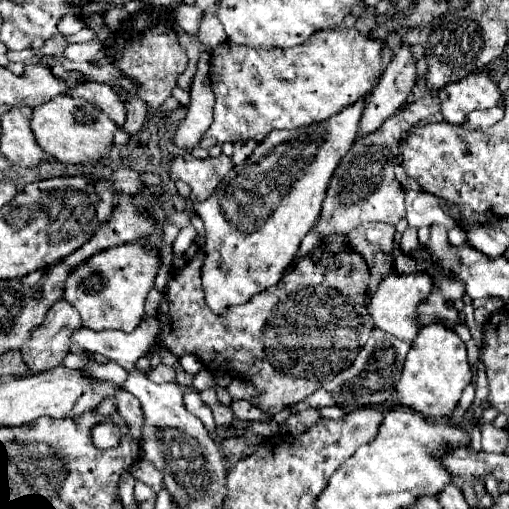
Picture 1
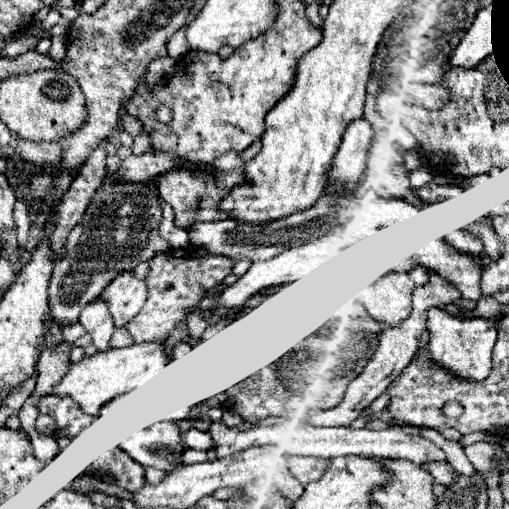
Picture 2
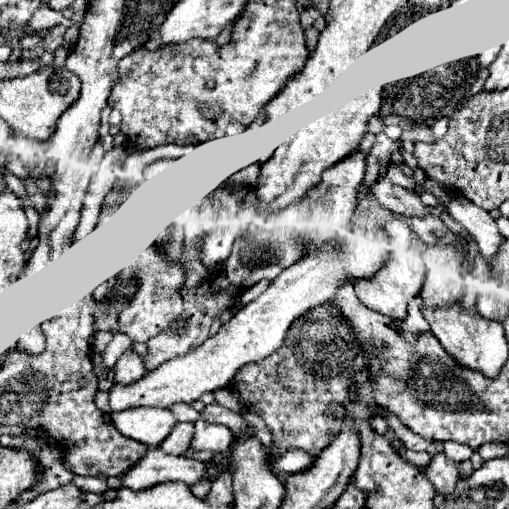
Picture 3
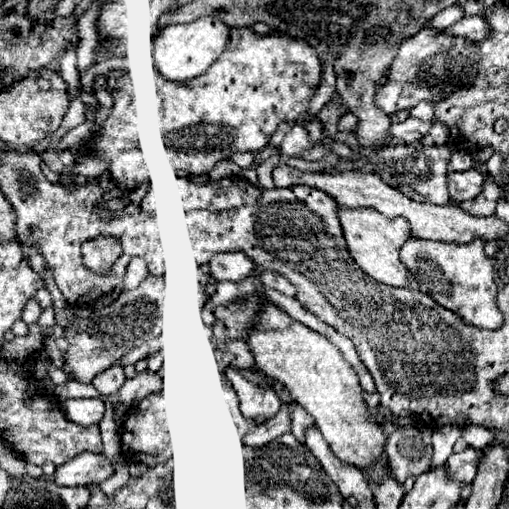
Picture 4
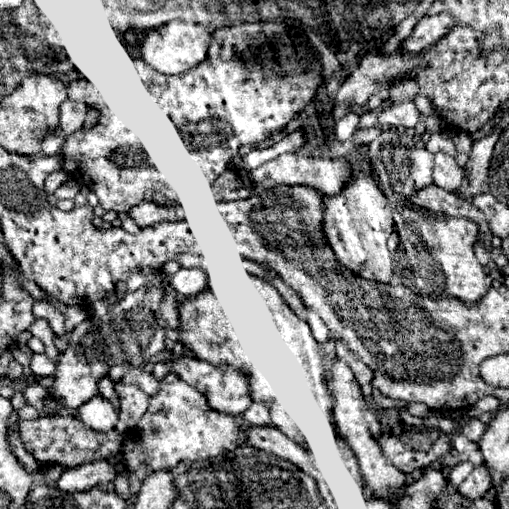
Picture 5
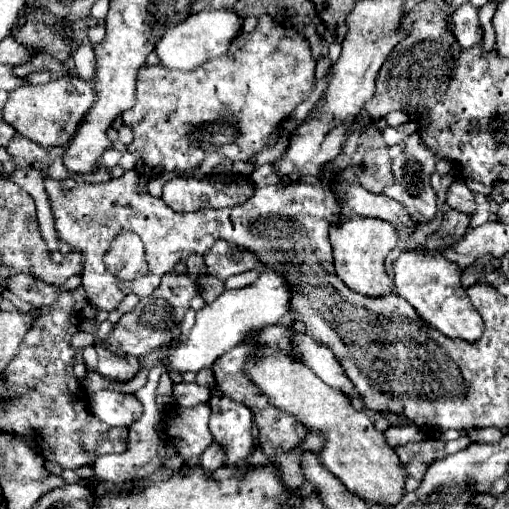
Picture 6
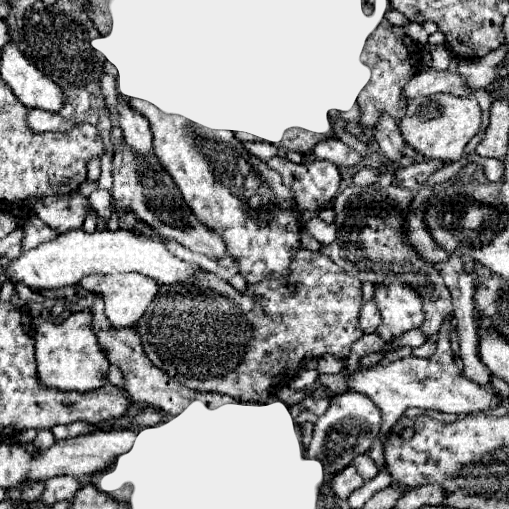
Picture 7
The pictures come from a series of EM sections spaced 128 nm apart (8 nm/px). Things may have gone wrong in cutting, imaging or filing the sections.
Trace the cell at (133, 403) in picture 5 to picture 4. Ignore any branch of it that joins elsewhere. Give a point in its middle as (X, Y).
(108, 382)

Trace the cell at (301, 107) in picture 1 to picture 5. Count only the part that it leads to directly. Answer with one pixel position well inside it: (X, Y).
(259, 76)

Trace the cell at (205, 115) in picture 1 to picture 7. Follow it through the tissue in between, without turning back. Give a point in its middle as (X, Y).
(332, 150)

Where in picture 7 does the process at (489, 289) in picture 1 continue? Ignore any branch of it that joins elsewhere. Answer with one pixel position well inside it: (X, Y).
(72, 255)

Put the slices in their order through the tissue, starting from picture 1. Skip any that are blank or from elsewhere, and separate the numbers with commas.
1, 7, 2, 3, 6, 4, 5

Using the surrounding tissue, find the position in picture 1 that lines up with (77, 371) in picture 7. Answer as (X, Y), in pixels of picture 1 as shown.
(431, 371)

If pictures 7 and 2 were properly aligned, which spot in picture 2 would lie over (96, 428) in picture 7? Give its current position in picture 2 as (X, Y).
(421, 428)

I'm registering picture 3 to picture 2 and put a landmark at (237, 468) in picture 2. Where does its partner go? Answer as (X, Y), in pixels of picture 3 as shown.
(249, 463)

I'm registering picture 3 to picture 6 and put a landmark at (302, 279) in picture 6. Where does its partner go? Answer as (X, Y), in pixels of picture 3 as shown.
(312, 283)

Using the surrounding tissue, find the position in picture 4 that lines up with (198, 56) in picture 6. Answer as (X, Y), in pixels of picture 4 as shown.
(202, 56)

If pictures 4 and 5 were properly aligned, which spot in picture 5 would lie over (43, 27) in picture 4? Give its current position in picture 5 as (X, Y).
(52, 39)

